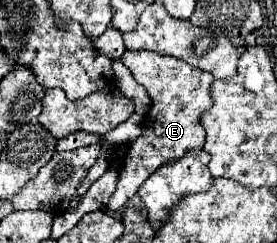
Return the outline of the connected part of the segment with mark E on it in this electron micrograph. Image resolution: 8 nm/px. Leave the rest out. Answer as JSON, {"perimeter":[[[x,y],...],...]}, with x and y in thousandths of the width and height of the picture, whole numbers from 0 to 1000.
{"perimeter":[[[455,210],[440,226],[440,259],[484,300],[484,325],[527,358],[549,449],[520,481],[520,531],[513,556],[469,597],[462,646],[433,695],[419,786],[404,794],[383,860],[390,868],[433,868],[462,844],[469,819],[484,819],[498,770],[592,671],[614,671],[643,646],[657,646],[686,613],[729,613],[736,605],[736,523],[722,514],[722,473],[758,449],[765,399],[758,399],[758,350],[773,333],[773,309],[729,284],[700,284],[657,243],[614,235],[614,226],[570,226],[549,210]]]}

